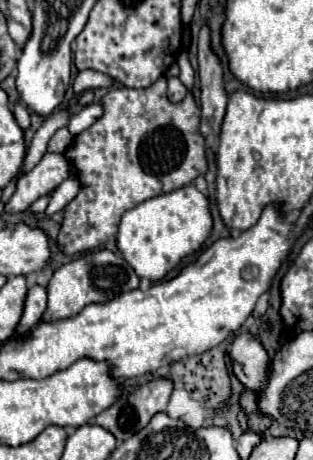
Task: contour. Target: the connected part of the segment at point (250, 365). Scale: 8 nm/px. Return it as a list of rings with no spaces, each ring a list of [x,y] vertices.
[[[242,332],[230,344],[228,356],[232,360],[234,376],[246,388],[260,394],[268,382],[268,354],[262,348],[260,340],[250,332]]]

